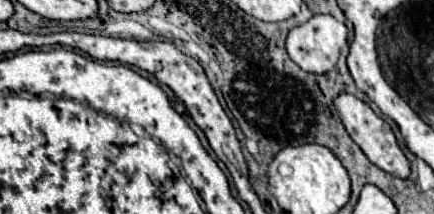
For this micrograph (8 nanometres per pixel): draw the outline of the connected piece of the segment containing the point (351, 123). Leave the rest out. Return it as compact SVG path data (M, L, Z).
M340 93L340 95L336 97L334 105L336 105L336 111L338 111L338 115L340 115L340 119L342 119L342 123L344 123L346 131L348 131L348 135L352 137L352 141L354 141L356 145L360 145L360 149L366 153L366 157L368 157L374 165L378 165L378 167L384 169L386 173L392 173L394 177L406 179L406 177L410 175L410 161L406 159L404 151L400 149L392 127L390 127L382 117L378 117L378 115L370 109L370 105L366 105L364 101L360 101L358 97L354 97L354 95L350 95L350 93Z

